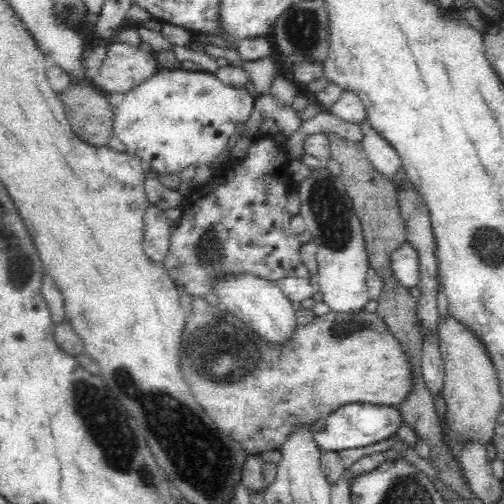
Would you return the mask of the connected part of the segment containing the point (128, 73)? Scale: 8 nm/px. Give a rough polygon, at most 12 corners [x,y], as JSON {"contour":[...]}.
{"contour":[[110,44],[90,76],[104,94],[126,93],[160,70],[154,53]]}

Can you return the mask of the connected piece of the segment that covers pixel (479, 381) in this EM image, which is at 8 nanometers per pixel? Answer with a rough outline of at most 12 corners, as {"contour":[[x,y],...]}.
{"contour":[[451,313],[436,327],[457,446],[486,447],[502,393],[484,345]]}

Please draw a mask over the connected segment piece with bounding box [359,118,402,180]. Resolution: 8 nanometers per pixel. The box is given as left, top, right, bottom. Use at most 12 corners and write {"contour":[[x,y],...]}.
{"contour":[[368,119],[359,125],[370,162],[393,180],[402,166],[397,151]]}

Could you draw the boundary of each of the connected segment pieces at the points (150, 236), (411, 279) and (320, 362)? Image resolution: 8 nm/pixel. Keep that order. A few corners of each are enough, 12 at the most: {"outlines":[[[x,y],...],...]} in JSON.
{"outlines":[[[149,203],[143,216],[143,249],[162,264],[172,222]],[[404,241],[390,254],[394,280],[410,290],[420,282],[417,250]],[[193,298],[180,372],[248,455],[413,385],[375,312],[270,345]]]}

